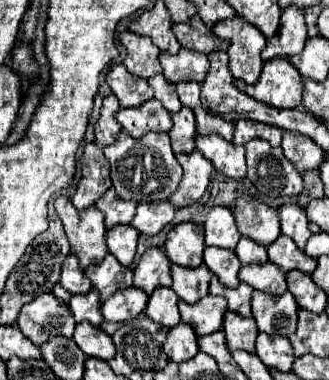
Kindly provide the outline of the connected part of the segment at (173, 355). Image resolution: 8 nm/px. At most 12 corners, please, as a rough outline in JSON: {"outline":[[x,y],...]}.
{"outline":[[175,325],[163,349],[171,361],[193,359],[199,353],[191,325]]}

